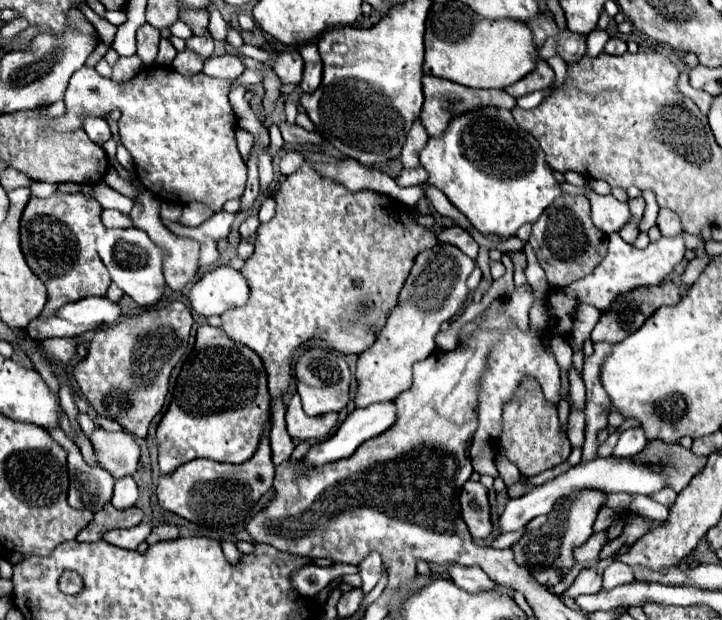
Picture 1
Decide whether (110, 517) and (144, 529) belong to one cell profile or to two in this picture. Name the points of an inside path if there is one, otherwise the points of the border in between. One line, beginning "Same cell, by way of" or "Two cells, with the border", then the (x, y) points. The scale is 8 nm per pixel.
Two cells, with the border (103, 539), (103, 535), (107, 531), (110, 531), (111, 529), (130, 529), (134, 526), (137, 526), (138, 524), (143, 523), (143, 521), (146, 519)

